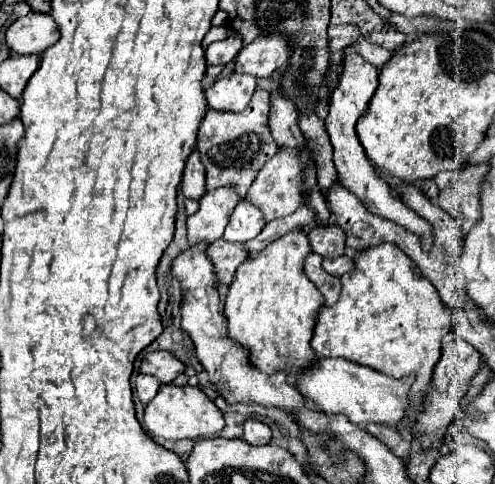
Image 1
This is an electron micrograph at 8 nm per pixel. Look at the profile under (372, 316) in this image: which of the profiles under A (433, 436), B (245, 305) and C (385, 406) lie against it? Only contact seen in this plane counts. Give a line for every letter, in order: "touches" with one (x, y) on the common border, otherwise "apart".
A: touches (426, 393)
B: touches (312, 332)
C: touches (381, 373)

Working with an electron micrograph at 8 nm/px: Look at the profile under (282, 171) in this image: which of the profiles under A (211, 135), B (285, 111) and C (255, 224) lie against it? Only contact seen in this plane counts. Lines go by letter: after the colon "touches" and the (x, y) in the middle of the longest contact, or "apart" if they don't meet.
A: touches (267, 160)
B: touches (289, 147)
C: touches (257, 207)

